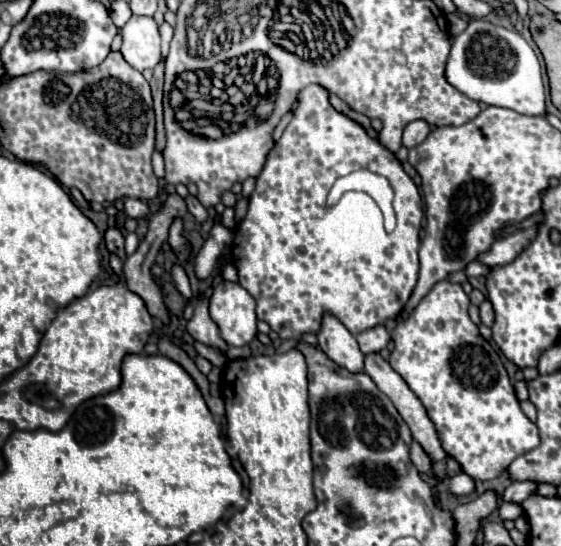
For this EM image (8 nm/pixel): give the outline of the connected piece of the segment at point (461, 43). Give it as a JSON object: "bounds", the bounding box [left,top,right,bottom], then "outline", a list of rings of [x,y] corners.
{"bounds":[445,20,545,116],"outline":[[[469,20],[469,26],[451,38],[445,80],[471,100],[511,108],[519,114],[545,116],[545,88],[539,60],[533,48],[515,30],[491,24],[487,20]]]}

